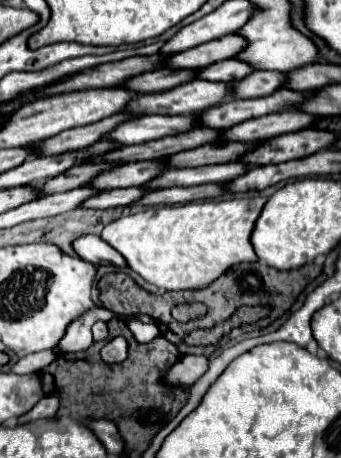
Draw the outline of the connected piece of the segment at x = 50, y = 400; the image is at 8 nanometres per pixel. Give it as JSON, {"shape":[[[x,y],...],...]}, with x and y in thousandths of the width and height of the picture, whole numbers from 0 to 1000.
{"shape":[[[138,862],[126,867],[85,902],[73,902],[67,910],[56,910],[56,924],[91,924],[91,919],[109,919],[109,915],[138,915],[138,910],[155,910],[167,897],[173,897],[173,867],[167,862]]]}

